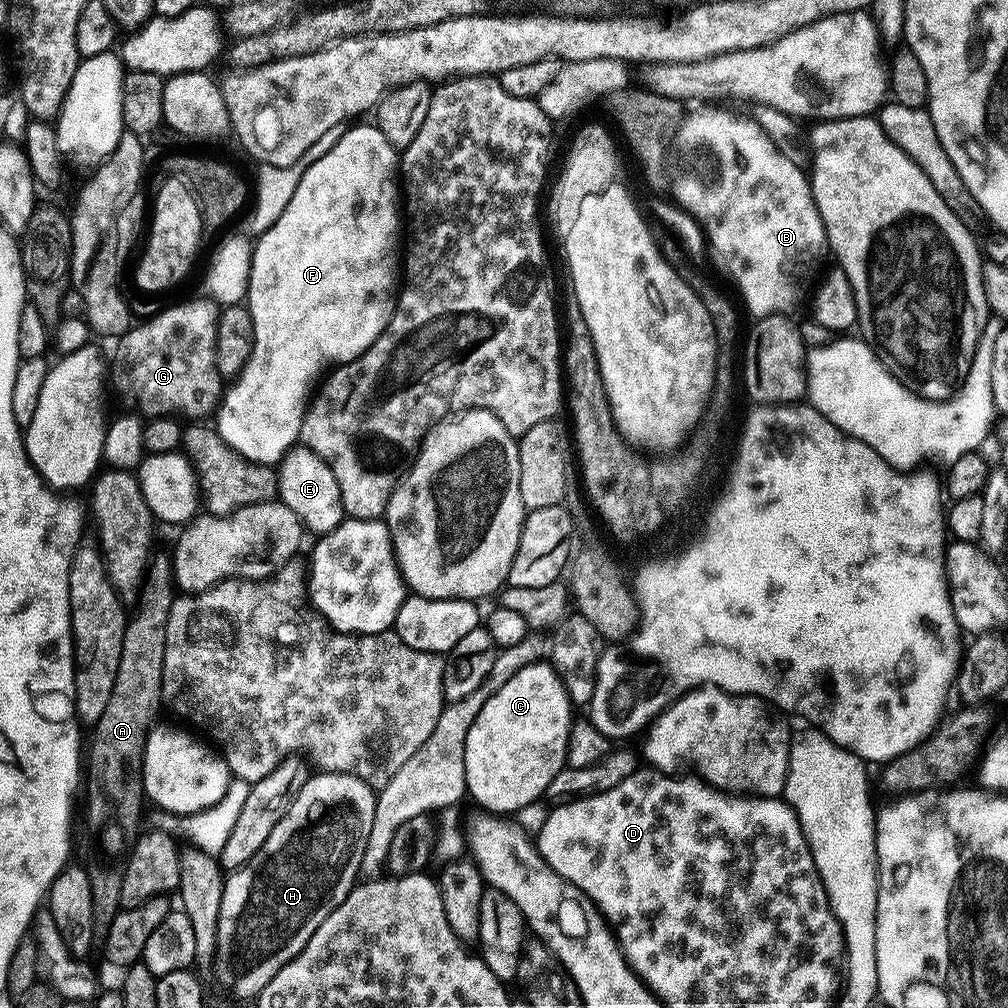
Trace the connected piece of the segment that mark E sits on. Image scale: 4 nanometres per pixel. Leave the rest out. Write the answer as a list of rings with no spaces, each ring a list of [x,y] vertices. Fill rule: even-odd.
[[[303,446],[289,447],[278,464],[278,496],[294,514],[298,514],[300,523],[309,533],[327,534],[332,532],[345,519],[342,498],[338,482],[330,466],[318,454]]]

